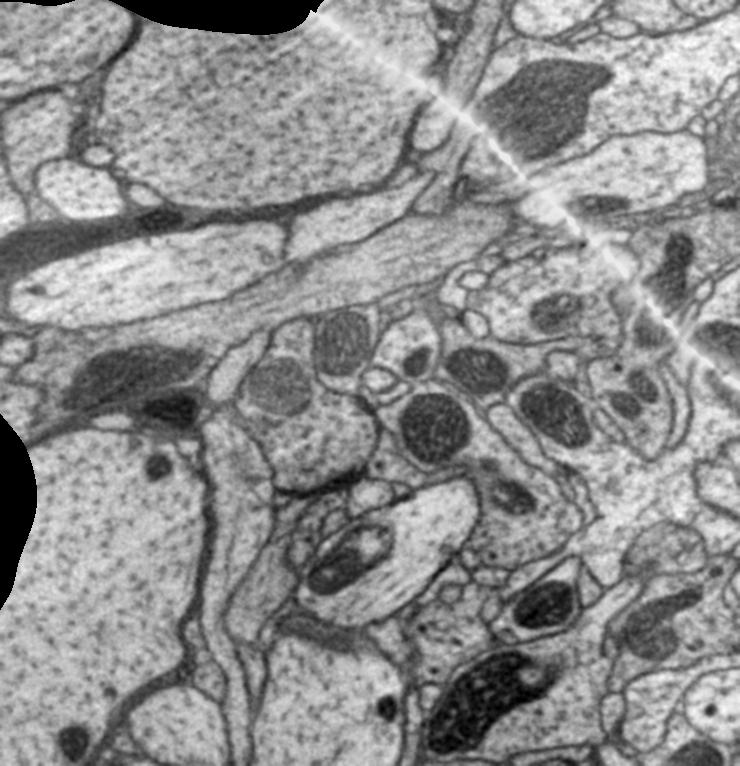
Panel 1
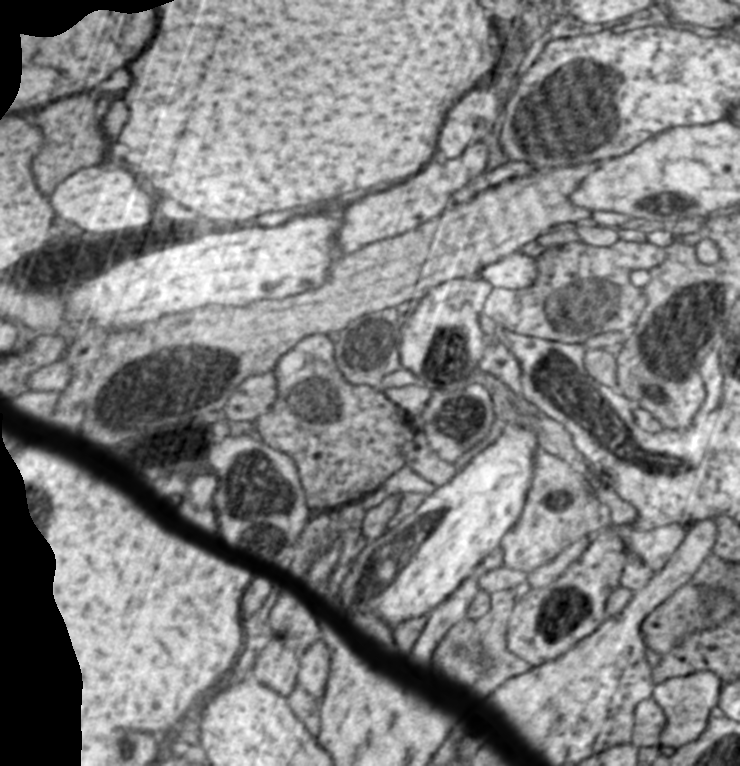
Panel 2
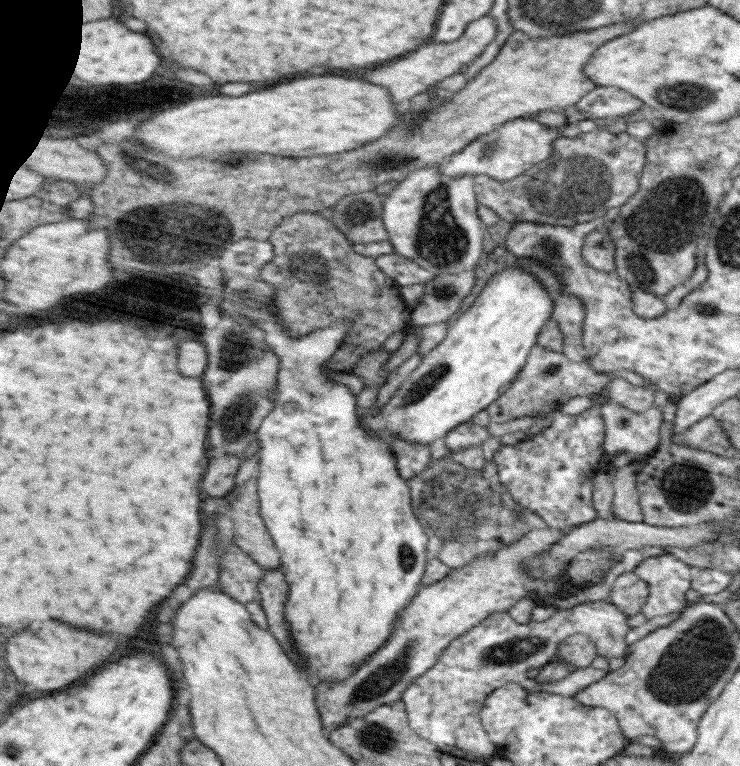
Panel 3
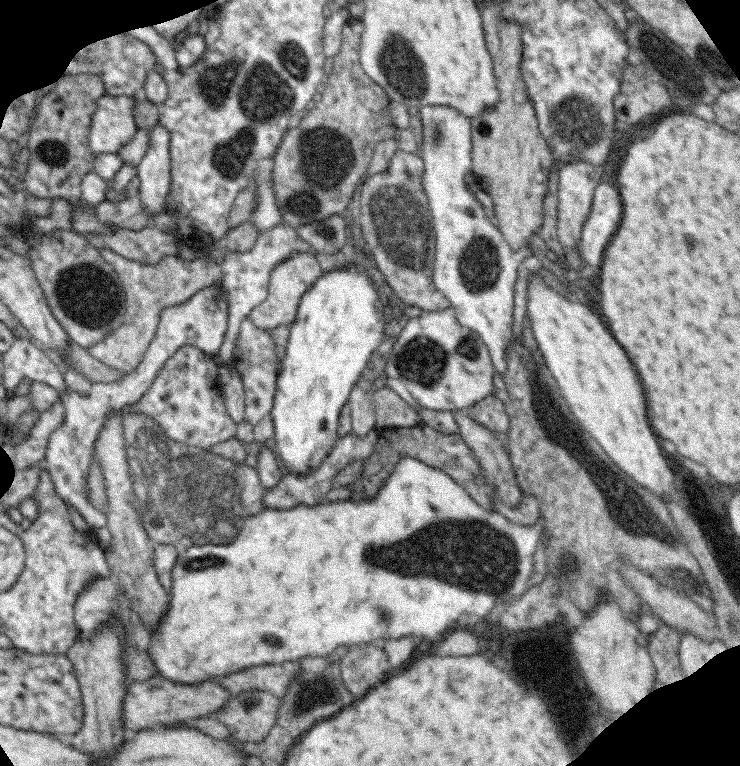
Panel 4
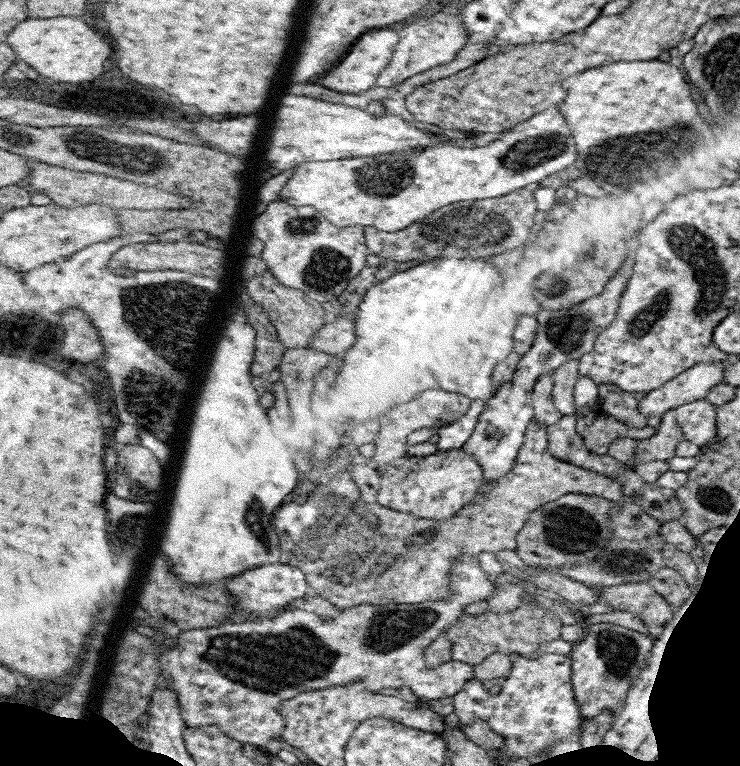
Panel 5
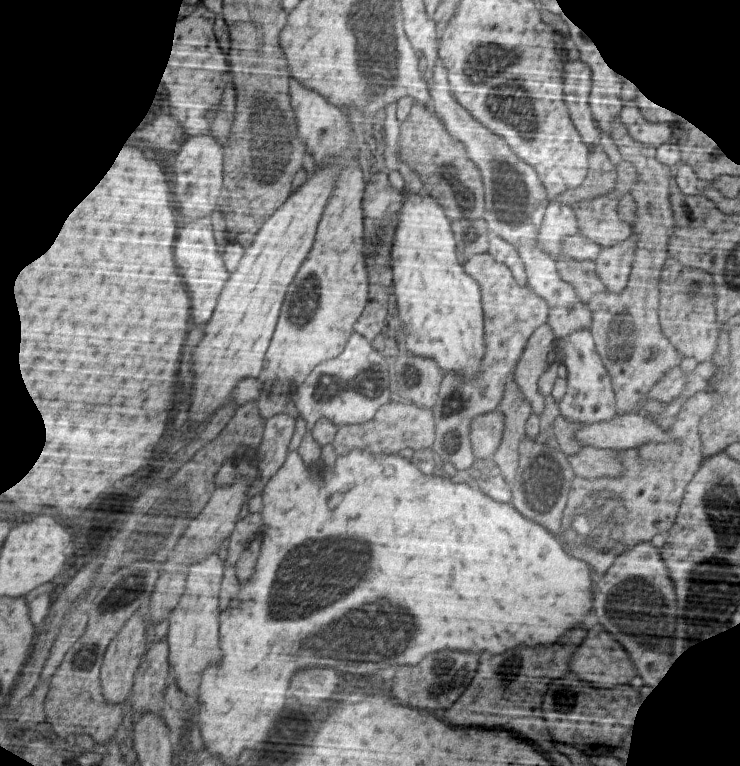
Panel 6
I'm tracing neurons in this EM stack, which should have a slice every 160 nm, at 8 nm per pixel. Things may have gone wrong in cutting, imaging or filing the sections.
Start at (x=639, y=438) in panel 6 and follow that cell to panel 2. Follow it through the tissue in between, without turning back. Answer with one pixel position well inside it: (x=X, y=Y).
(x=561, y=507)

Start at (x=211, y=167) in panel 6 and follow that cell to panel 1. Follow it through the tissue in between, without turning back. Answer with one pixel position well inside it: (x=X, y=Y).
(x=335, y=223)

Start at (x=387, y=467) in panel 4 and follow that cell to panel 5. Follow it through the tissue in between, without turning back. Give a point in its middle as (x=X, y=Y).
(x=270, y=348)

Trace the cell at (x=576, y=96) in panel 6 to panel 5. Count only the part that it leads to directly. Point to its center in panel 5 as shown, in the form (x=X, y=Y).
(x=729, y=338)

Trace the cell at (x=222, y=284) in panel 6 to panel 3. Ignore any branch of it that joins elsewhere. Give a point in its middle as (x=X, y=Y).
(x=471, y=3)

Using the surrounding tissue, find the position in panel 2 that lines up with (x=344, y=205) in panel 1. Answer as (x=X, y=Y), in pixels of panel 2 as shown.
(x=365, y=205)

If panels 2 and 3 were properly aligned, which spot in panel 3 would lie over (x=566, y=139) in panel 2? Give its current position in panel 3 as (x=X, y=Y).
(x=556, y=23)

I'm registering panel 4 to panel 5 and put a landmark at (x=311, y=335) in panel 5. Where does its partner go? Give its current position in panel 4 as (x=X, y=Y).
(x=369, y=404)

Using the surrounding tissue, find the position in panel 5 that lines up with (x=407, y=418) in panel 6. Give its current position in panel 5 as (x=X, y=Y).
(x=307, y=321)

